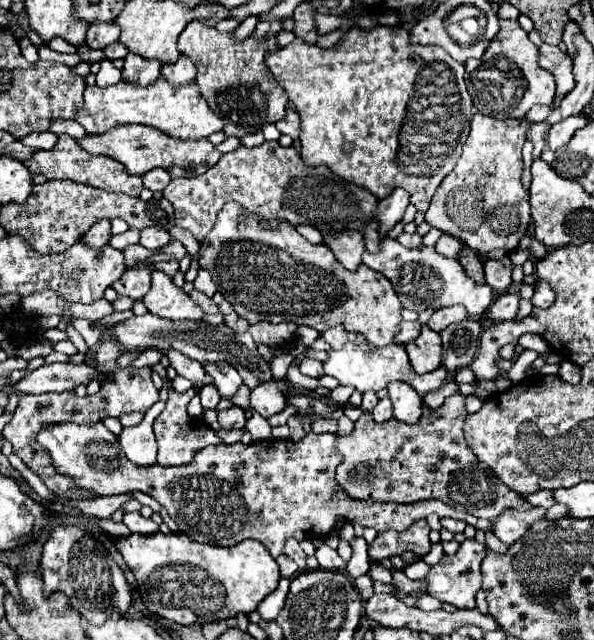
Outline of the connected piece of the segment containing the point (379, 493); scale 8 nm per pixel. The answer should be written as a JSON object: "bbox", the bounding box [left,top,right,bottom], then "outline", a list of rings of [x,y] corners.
{"bbox":[337,392,533,520],"outline":[[[459,392],[449,396],[435,412],[423,406],[419,424],[407,424],[395,418],[377,424],[371,412],[363,412],[351,434],[337,438],[337,448],[343,454],[343,462],[337,468],[339,486],[355,500],[413,504],[437,498],[455,510],[487,520],[495,520],[509,508],[531,510],[533,506],[521,494],[507,488],[467,448],[463,438],[465,418],[465,396]]]}

